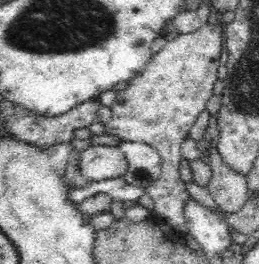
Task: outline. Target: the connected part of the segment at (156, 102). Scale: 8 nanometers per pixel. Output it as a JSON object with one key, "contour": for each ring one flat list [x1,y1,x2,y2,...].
{"contour":[[203,23,193,33,178,34,152,54,145,67,126,88,119,90,110,106,112,118,106,121,106,134,117,135,124,141,141,142,158,151,162,161,162,174,145,189,155,202,153,213,167,221,169,226,182,234,188,234,185,220,185,202,190,199,185,182,179,175,181,167,181,143,189,135,195,120,206,109,206,103,214,94,217,81,219,55,224,44,222,23]]}

